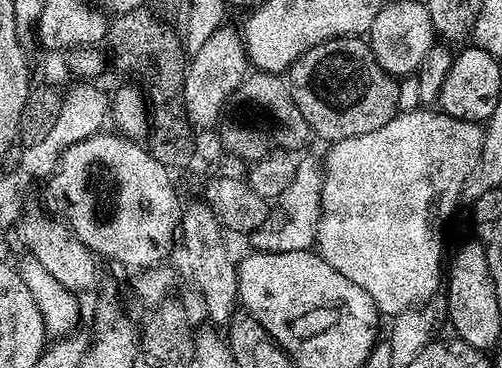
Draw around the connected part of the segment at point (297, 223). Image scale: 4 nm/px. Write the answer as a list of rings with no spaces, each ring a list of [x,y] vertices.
[[[310,154],[303,155],[292,184],[278,196],[263,224],[248,236],[248,242],[251,244],[249,247],[253,251],[288,254],[292,250],[308,252],[315,247],[318,239],[318,223],[322,217],[323,171],[323,165],[319,161],[317,164]]]

